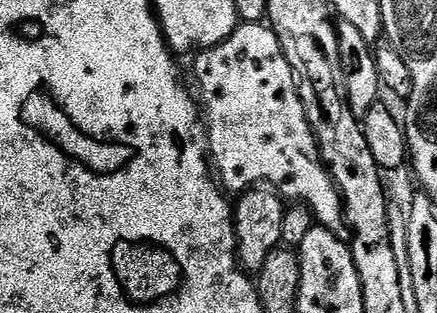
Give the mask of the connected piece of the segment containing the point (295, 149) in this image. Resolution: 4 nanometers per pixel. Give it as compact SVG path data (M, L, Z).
M263 22L240 23L234 34L225 38L225 42L198 53L194 60L195 76L199 79L199 88L203 91L202 103L205 105L205 140L222 187L228 193L242 194L262 182L288 201L302 201L322 227L330 232L342 233L345 228L343 198L319 155L315 131L307 121L303 99L299 97L299 81L291 63L285 58L275 29Z

